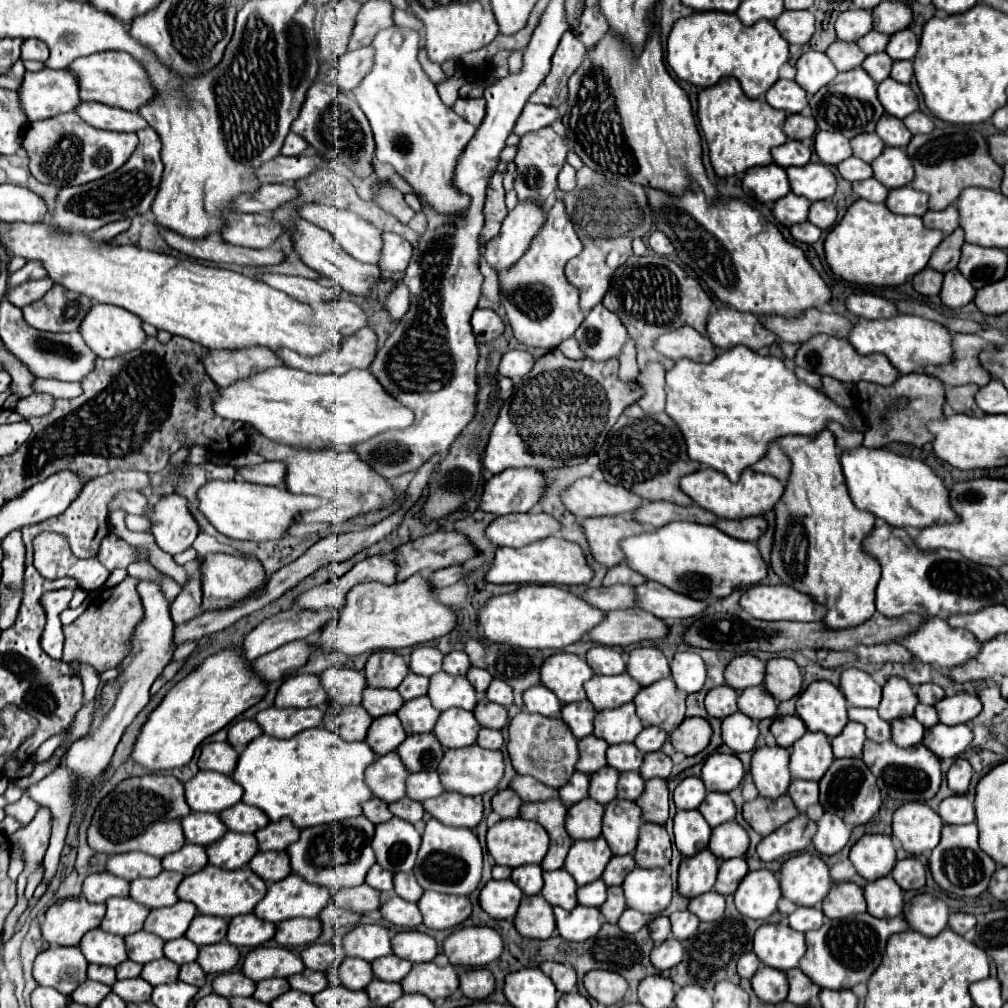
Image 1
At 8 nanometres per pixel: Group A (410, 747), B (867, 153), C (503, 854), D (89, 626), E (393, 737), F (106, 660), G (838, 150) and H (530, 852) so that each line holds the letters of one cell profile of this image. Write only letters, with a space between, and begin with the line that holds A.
A
B
C H
D F
E
G

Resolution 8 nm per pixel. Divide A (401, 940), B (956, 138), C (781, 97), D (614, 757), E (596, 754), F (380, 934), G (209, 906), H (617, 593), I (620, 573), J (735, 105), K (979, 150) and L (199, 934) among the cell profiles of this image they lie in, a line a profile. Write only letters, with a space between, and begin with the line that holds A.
A
B K
C
D
E
F
G
H
I
J
L

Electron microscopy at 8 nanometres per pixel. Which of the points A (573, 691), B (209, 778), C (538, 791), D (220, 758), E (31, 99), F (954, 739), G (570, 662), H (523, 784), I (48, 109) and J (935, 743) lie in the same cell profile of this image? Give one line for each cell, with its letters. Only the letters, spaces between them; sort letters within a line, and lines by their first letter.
A G
B
C H
D
E I
F J

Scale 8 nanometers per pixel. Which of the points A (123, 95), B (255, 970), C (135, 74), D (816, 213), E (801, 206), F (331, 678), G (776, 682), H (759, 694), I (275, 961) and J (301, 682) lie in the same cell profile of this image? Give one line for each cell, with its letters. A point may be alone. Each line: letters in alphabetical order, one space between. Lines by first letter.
A C
B I
D
E
F
G
H
J

